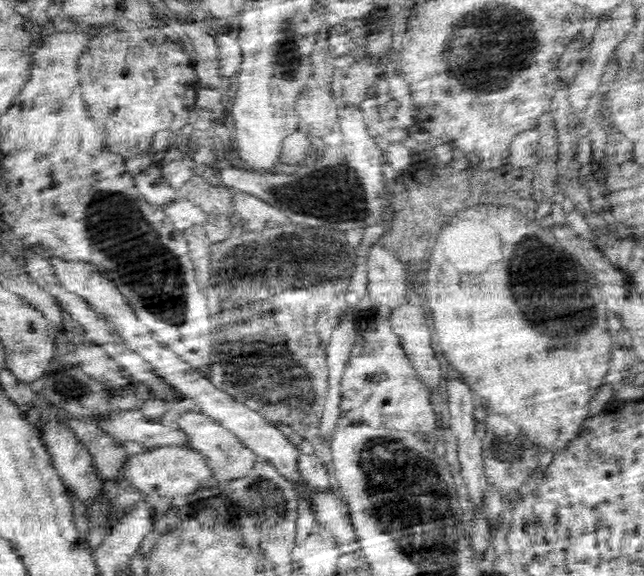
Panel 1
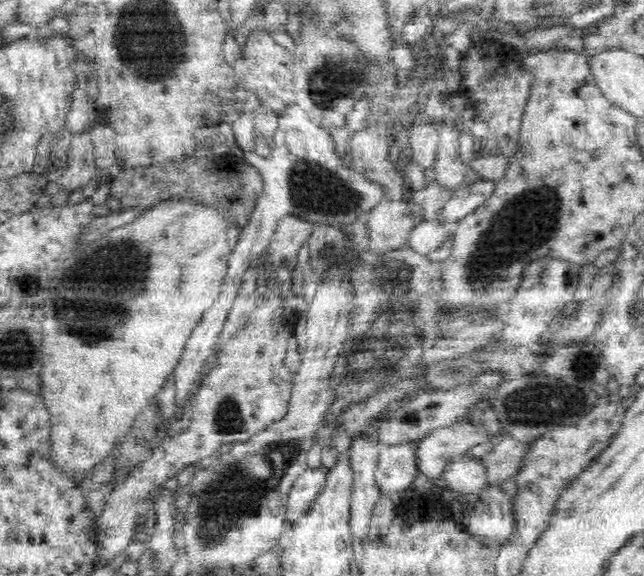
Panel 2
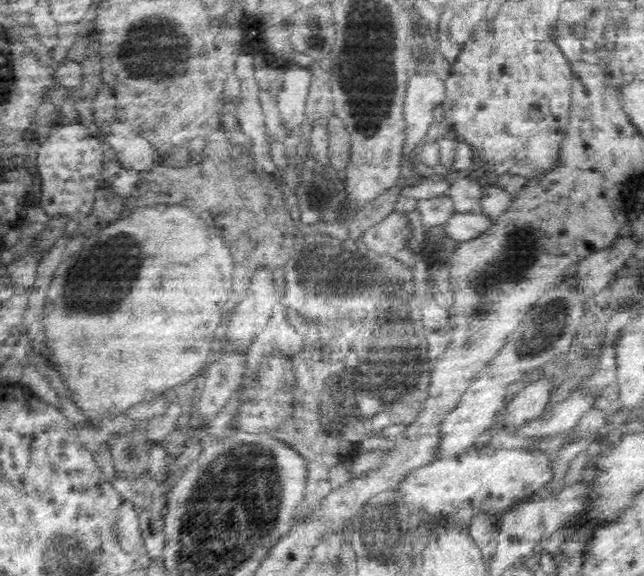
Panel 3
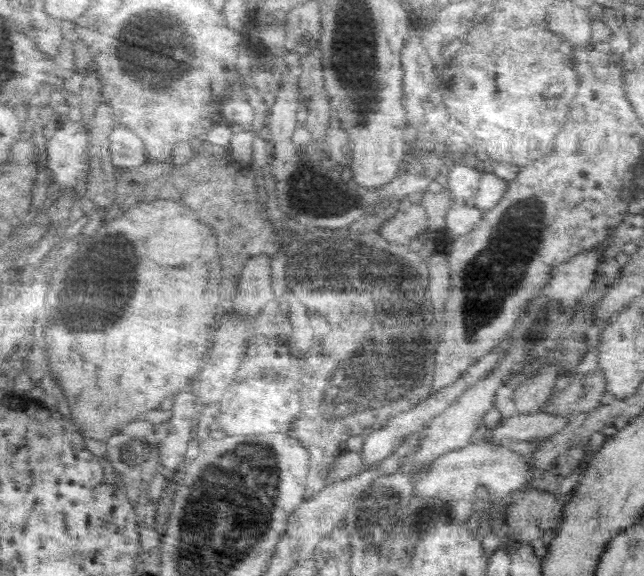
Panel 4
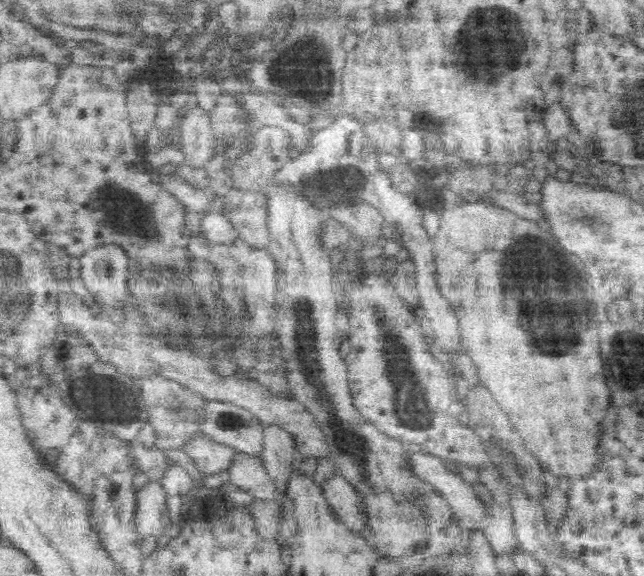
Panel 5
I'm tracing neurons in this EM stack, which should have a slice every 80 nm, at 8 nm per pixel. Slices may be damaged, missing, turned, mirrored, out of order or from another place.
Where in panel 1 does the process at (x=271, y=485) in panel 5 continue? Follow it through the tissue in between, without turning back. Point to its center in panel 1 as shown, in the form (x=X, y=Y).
(x=229, y=459)

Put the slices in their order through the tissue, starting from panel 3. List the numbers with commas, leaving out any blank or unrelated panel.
3, 4, 1, 2, 5

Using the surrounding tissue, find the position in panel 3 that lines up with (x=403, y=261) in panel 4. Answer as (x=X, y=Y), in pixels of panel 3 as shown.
(x=395, y=265)

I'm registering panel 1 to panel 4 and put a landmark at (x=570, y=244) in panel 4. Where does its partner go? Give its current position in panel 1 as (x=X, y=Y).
(x=65, y=246)

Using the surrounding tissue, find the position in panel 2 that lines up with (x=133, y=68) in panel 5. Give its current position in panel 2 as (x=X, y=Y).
(x=510, y=62)

